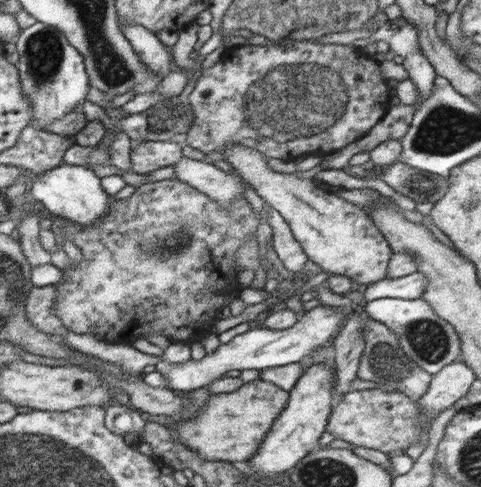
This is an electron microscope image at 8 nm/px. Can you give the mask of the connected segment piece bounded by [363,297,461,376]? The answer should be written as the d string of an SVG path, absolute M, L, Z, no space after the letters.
M378 298L366 303L363 311L367 317L388 326L396 336L398 344L408 358L425 372L436 375L448 364L455 364L460 354L460 336L454 327L438 316L426 300L421 298Z

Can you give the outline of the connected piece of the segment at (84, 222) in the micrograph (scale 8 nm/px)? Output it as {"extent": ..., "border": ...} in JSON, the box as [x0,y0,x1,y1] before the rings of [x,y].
{"extent":[31,163,108,229],"border":[[[63,163],[47,172],[31,173],[31,178],[32,196],[45,206],[49,217],[76,221],[87,229],[94,228],[94,224],[97,226],[108,216],[108,196],[100,186],[100,178],[96,180],[96,174],[88,170],[88,166]]]}

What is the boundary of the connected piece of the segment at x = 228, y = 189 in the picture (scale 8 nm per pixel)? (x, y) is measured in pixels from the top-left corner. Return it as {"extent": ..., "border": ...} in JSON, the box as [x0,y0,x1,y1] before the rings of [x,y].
{"extent":[173,156,250,207],"border":[[[183,156],[173,164],[173,178],[186,182],[202,193],[212,197],[222,207],[230,207],[232,199],[238,195],[244,195],[246,188],[250,186],[241,177],[234,176],[219,170],[213,164],[192,160]]]}

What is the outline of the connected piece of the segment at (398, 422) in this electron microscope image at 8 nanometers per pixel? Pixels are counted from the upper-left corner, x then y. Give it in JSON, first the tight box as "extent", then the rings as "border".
{"extent":[326,388,422,454],"border":[[[380,388],[351,390],[333,405],[326,431],[336,440],[346,440],[364,448],[378,449],[386,454],[405,451],[422,440],[422,414],[418,402],[399,391]]]}

